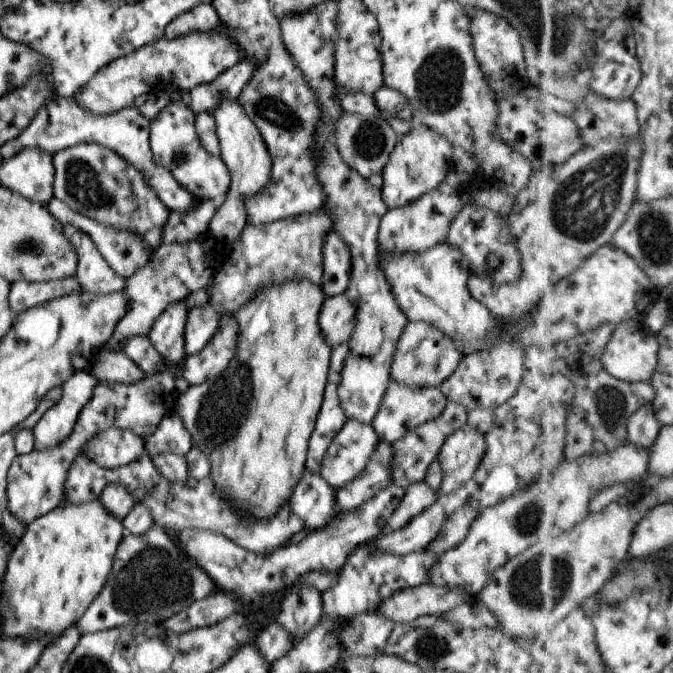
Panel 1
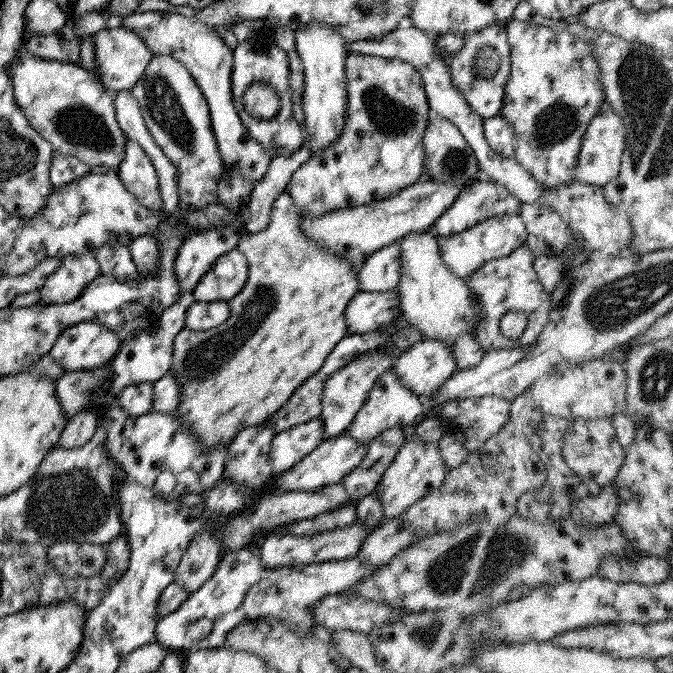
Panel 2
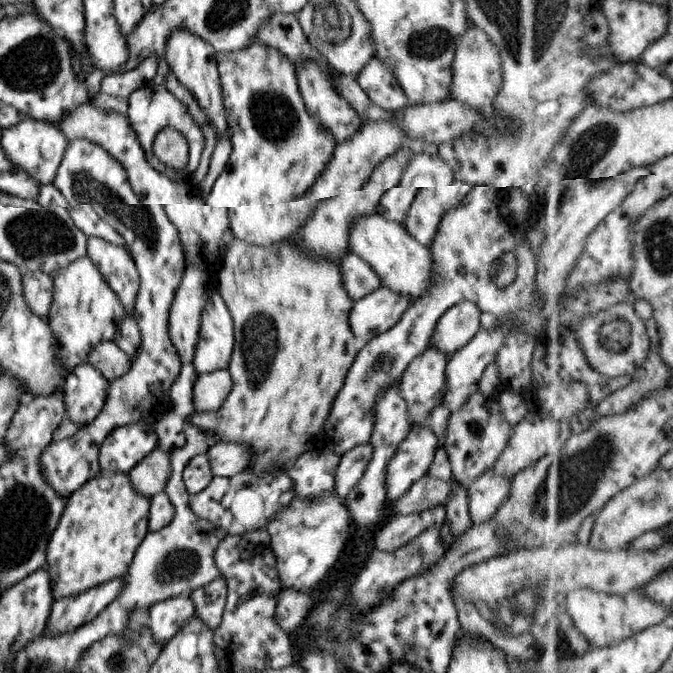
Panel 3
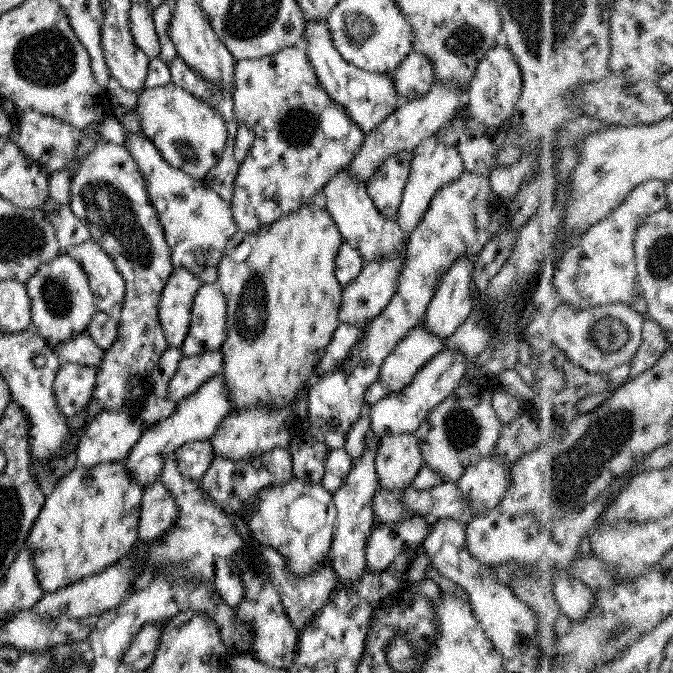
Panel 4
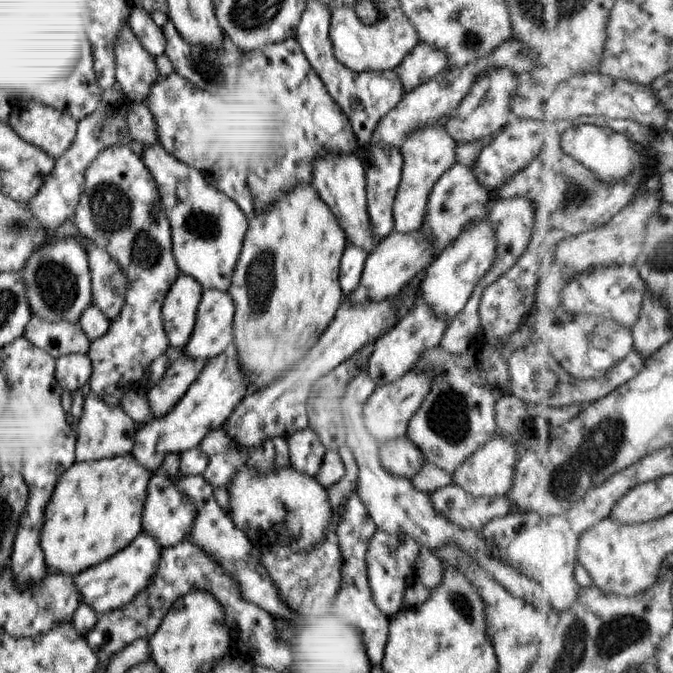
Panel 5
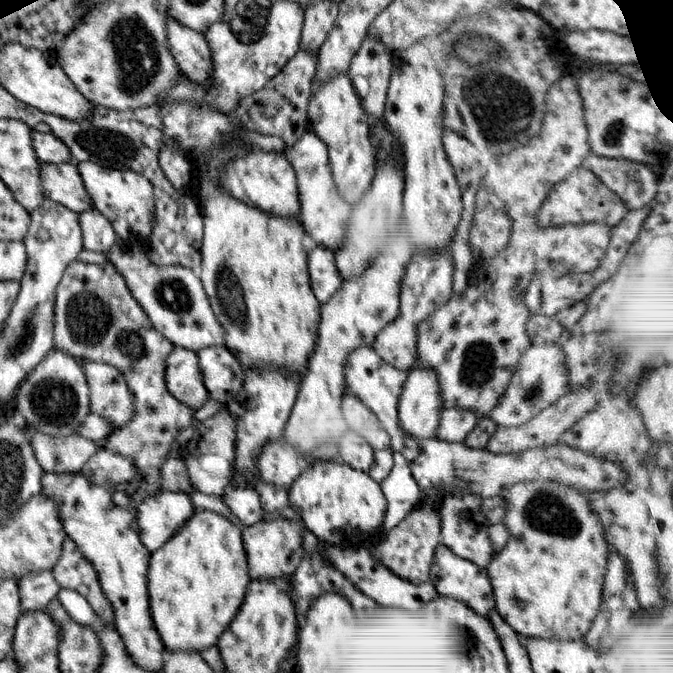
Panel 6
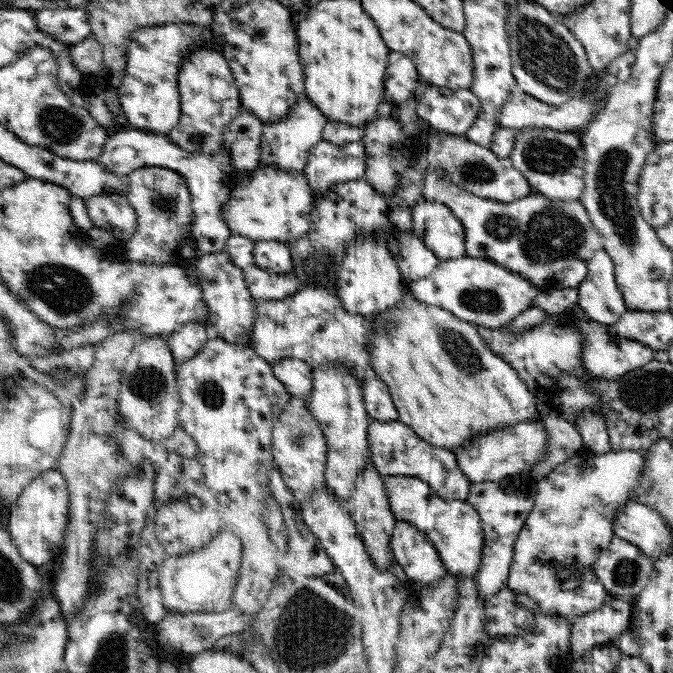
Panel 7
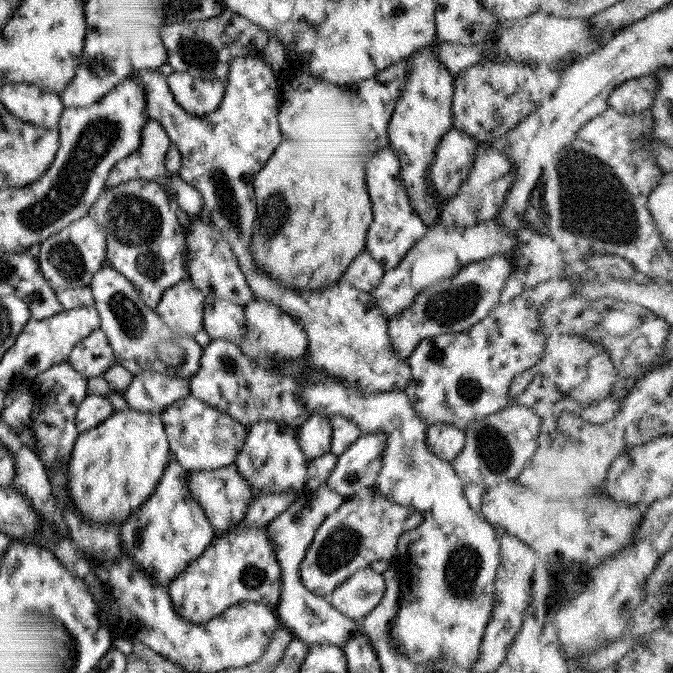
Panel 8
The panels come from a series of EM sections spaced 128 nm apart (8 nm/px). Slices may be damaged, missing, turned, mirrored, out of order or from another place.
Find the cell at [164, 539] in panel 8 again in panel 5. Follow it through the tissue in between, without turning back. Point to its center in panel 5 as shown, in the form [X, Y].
[113, 584]

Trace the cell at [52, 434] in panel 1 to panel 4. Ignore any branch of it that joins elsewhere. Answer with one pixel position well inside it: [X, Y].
[75, 383]

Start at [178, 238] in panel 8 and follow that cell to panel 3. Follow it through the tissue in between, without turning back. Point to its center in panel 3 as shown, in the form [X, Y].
[96, 187]

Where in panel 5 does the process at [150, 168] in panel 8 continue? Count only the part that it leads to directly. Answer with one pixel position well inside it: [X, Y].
[141, 125]

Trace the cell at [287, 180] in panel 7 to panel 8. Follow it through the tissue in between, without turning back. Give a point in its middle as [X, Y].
[271, 462]

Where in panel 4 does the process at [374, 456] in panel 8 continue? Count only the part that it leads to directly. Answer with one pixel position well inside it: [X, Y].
[402, 413]

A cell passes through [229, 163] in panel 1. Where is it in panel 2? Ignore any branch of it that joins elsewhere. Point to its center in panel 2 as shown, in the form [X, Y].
[320, 46]

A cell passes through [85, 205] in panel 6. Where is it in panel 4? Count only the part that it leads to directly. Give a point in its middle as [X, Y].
[129, 66]

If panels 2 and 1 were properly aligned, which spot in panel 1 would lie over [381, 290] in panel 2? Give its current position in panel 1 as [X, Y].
[353, 283]

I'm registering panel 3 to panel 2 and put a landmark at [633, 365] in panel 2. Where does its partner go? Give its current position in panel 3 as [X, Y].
[632, 242]

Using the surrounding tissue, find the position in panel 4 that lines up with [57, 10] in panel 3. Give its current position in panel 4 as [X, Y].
[68, 6]

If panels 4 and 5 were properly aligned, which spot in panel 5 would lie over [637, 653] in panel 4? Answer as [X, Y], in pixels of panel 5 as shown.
[630, 660]

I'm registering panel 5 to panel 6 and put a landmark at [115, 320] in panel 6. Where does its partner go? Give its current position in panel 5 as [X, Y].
[140, 226]

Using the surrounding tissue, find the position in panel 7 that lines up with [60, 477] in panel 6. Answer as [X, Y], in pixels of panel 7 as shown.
[497, 84]

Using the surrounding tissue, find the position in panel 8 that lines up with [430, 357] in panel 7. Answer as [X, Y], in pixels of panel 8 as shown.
[288, 258]

